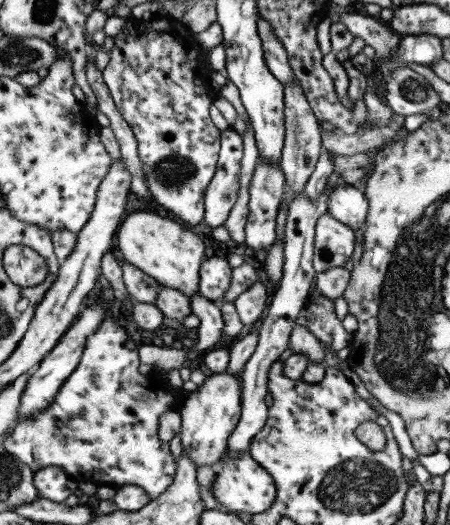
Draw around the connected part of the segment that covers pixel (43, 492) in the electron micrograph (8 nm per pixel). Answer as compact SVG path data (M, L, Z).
M47 466L33 472L33 485L39 498L61 503L73 494L76 483L65 471L55 466Z

